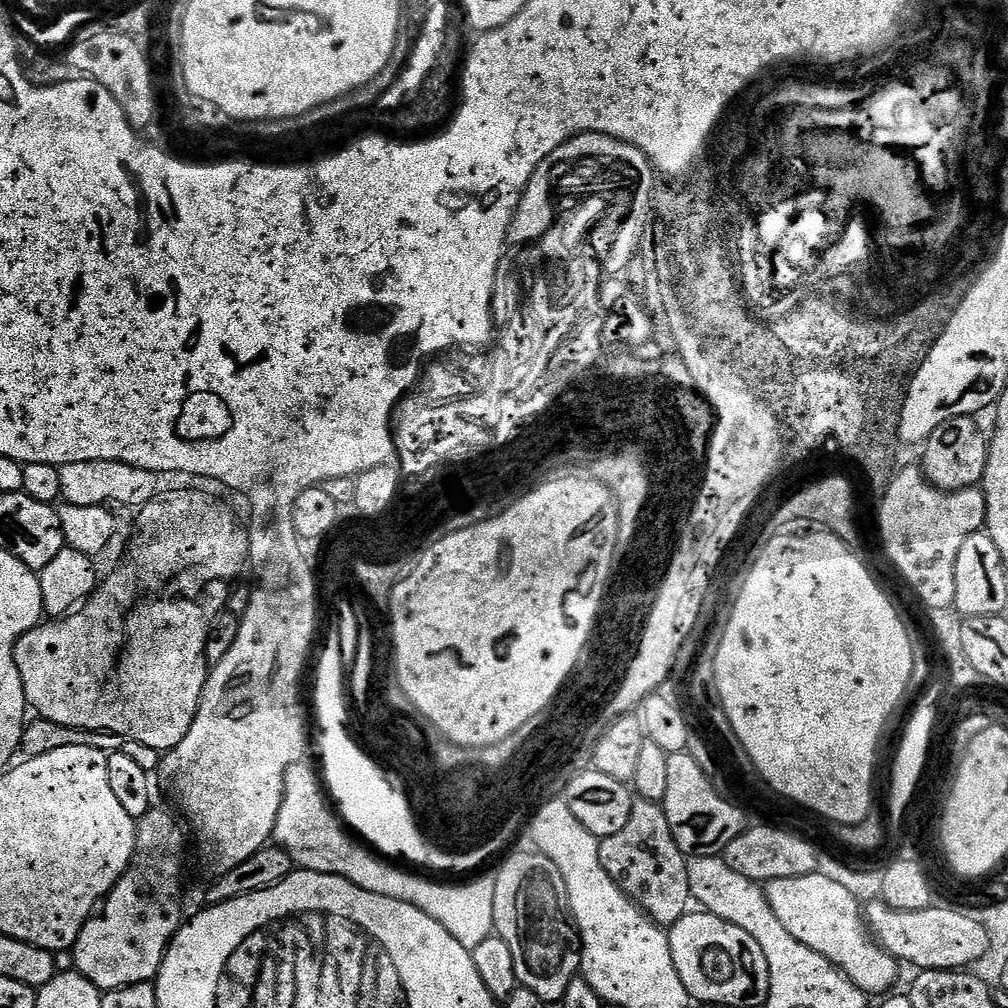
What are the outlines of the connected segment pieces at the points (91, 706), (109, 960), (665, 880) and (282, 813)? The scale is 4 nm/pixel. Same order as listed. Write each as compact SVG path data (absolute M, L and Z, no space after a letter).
M194 490L176 491L175 495L169 491L166 496L163 496L161 491L156 494L159 500L149 505L148 511L144 512L143 520L137 521L140 523L140 535L137 536L135 544L127 548L116 572L103 577L102 583L92 593L88 603L77 608L71 616L49 619L22 634L22 638L16 643L16 665L22 674L24 693L31 711L39 719L58 722L58 726L67 728L113 732L124 737L125 741L133 740L142 746L150 746L161 754L167 754L178 746L178 742L182 742L182 738L186 738L186 734L190 734L190 726L200 709L200 699L210 671L206 654L208 631L214 618L225 611L229 599L226 590L230 578L236 578L240 560L244 560L244 532L236 528L236 520L232 520L232 516L228 516L228 512L224 512L224 508L216 504L216 500L208 500L207 494Z
M154 806L145 816L139 817L132 865L125 870L124 877L111 888L98 911L84 923L78 934L74 949L75 971L94 982L94 986L100 989L101 993L155 981L160 973L168 943L174 939L180 928L185 915L184 908L180 905L180 895L184 892L184 832L180 829L181 821L173 816L166 809Z
M633 799L632 813L618 834L600 840L600 861L620 889L657 924L671 926L681 920L693 903L688 860L674 842L663 807L649 800Z
M308 762L288 767L284 783L284 801L282 810L278 810L274 840L279 847L290 854L297 869L305 868L311 872L341 876L362 886L362 890L410 902L426 914L430 914L434 922L446 926L446 930L450 930L450 934L454 934L454 938L458 938L458 942L462 942L462 946L469 949L478 946L478 942L486 942L486 938L493 935L496 881L491 875L484 876L473 884L431 884L428 880L407 876L406 873L383 864L388 862L369 851L359 839L353 838L349 829L342 823L341 817L333 811L330 804L328 809L327 803L329 804L329 801L326 799L326 792L317 769L315 772Z

